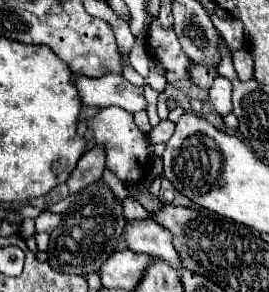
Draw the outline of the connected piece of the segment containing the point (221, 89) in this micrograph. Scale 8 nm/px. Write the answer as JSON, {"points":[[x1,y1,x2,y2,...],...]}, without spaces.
{"points":[[216,76,214,84,210,86,210,102,214,104,220,116,226,116,232,110,232,82,224,76]]}

